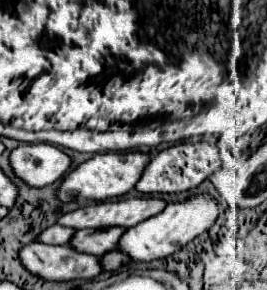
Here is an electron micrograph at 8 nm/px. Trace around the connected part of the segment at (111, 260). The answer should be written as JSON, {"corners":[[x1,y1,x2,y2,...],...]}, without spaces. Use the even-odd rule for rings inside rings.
{"corners":[[111,250,111,252,103,254,103,258,101,258,103,270,107,270,107,272,113,272,113,270,117,270,129,262,131,262,131,258,127,258,127,254,123,254,121,250]]}

